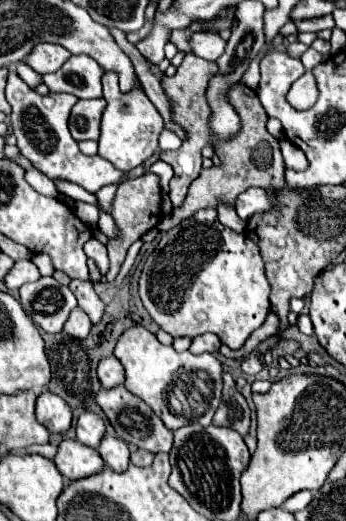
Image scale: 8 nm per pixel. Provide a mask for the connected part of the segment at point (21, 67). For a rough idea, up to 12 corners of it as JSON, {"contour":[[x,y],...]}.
{"contour":[[23,60],[17,62],[17,74],[29,86],[41,82],[33,68],[29,68]]}

